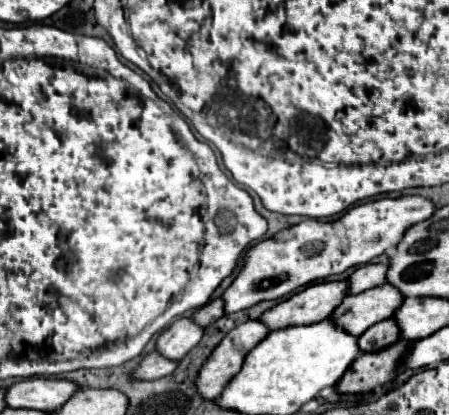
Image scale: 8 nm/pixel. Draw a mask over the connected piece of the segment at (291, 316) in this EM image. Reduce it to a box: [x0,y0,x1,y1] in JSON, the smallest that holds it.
[260,281,346,331]

